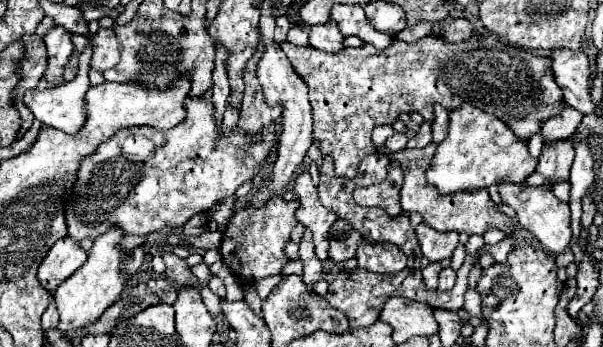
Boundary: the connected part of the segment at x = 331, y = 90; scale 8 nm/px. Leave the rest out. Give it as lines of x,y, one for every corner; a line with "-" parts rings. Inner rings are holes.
434,35
416,43
394,39
384,51
372,45
360,49
344,47
338,53
316,51
310,45
296,47
292,43
280,43
280,47
310,89
314,115
312,139
320,145
322,155
332,159
338,177
356,177
364,155
376,151
370,139
372,129
384,123
392,125
400,111
418,111
424,121
432,121
434,103
440,103
448,111
470,103
504,121
520,141
530,141
566,105
552,75
550,57
510,47
498,41
496,35
472,37
454,45

